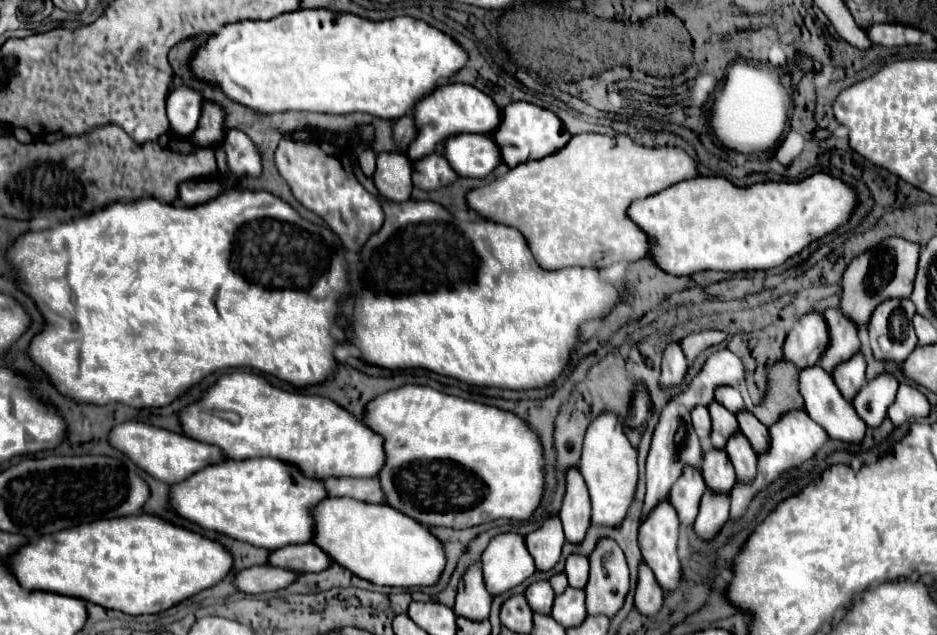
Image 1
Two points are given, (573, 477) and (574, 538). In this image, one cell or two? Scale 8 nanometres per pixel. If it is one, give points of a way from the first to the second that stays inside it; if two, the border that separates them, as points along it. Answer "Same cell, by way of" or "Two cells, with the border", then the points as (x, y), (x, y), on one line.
Same cell, by way of (575, 537)

